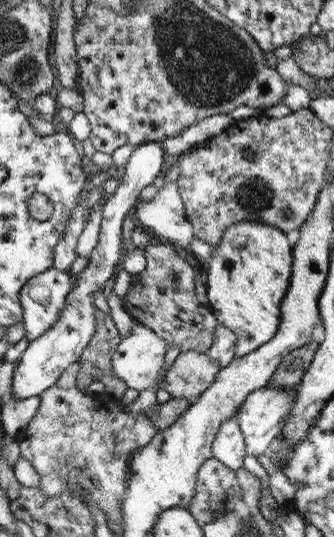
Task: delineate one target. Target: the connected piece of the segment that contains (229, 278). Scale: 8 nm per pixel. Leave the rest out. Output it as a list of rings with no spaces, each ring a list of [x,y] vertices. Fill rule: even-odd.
[[[244,221],[232,225],[209,253],[207,308],[237,335],[237,357],[246,356],[278,333],[279,303],[291,286],[291,245],[277,226]]]

